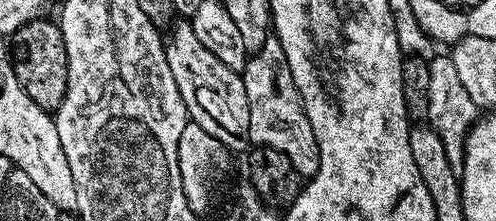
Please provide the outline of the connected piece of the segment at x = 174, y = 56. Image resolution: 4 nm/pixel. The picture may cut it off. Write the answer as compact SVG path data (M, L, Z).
M188 20L179 22L166 42L166 61L172 70L188 118L194 126L225 144L233 153L246 152L251 145L249 137L248 94L242 74L225 65L217 55L201 44Z

